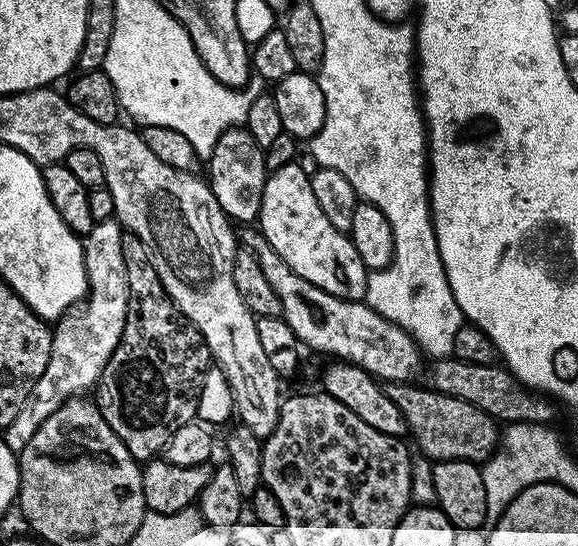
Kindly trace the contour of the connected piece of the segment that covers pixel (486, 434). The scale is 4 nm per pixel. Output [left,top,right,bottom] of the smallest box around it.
[383,382,502,462]

